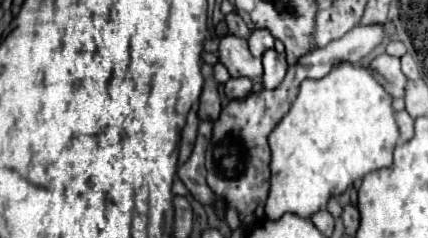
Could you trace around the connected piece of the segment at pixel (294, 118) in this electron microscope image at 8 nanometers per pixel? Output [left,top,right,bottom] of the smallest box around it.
[265,63,399,221]

